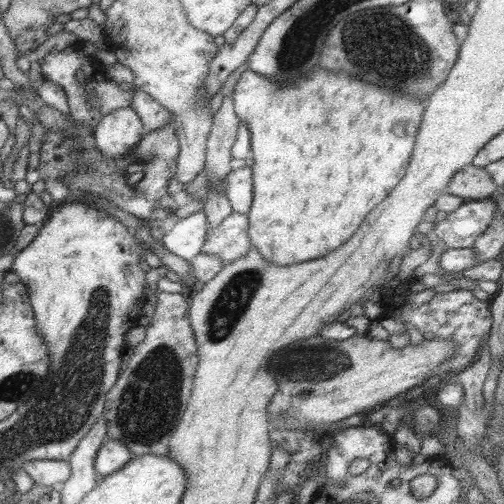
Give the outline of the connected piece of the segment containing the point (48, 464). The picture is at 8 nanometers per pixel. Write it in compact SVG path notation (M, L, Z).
M26 460L22 469L32 478L33 484L60 486L70 475L70 464L64 460Z

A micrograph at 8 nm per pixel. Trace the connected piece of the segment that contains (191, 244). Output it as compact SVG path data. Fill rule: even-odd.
M199 211L189 214L187 218L179 219L166 228L160 239L162 246L189 263L197 253L201 253L201 245L208 236L206 218L205 214Z

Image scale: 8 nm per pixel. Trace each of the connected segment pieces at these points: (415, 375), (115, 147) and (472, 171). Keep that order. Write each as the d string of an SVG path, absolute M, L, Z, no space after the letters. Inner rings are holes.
M367 334L353 335L345 340L329 340L312 336L288 344L268 362L276 376L278 389L267 407L268 423L273 428L309 430L322 424L337 422L371 408L383 408L394 396L423 382L432 370L448 360L456 346L453 341L423 339L419 344L393 348L386 340ZM285 350L285 372L283 372Z
M131 107L119 108L103 116L95 127L95 148L105 158L125 156L144 135L140 118Z
M467 164L451 178L445 192L464 201L473 201L493 198L495 190L495 183L484 168Z

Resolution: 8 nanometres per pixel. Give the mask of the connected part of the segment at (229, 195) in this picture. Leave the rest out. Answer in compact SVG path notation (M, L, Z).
M243 166L243 168L230 170L223 190L232 212L247 215L253 195L252 168Z

